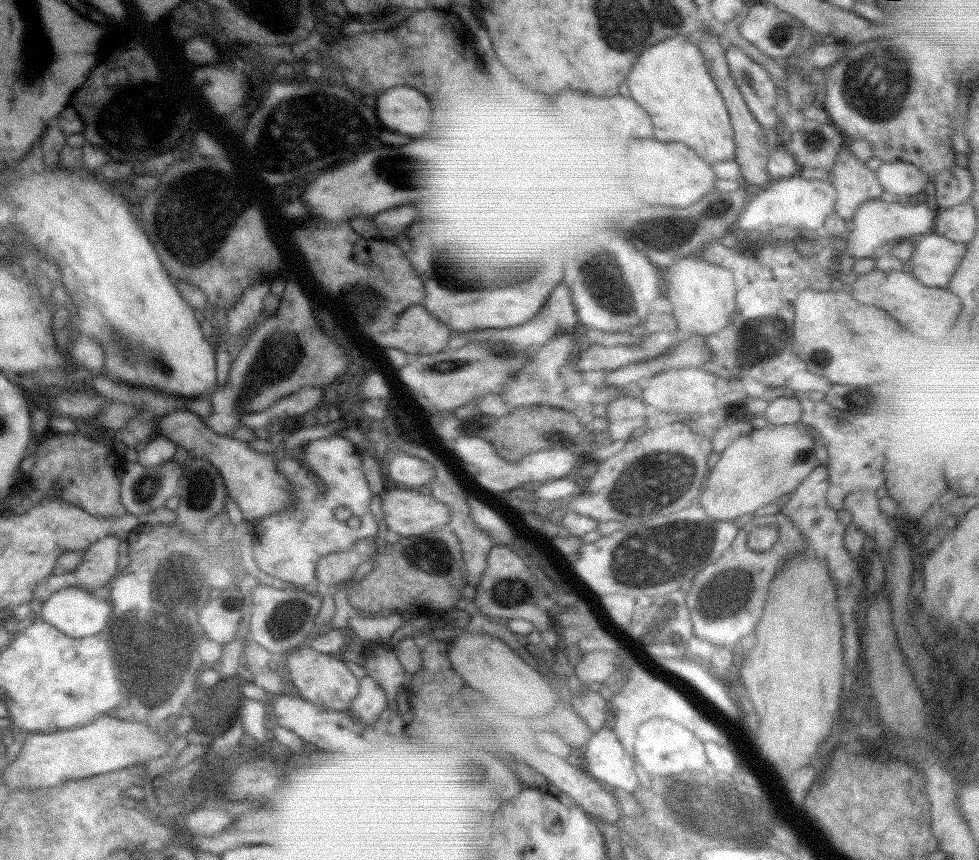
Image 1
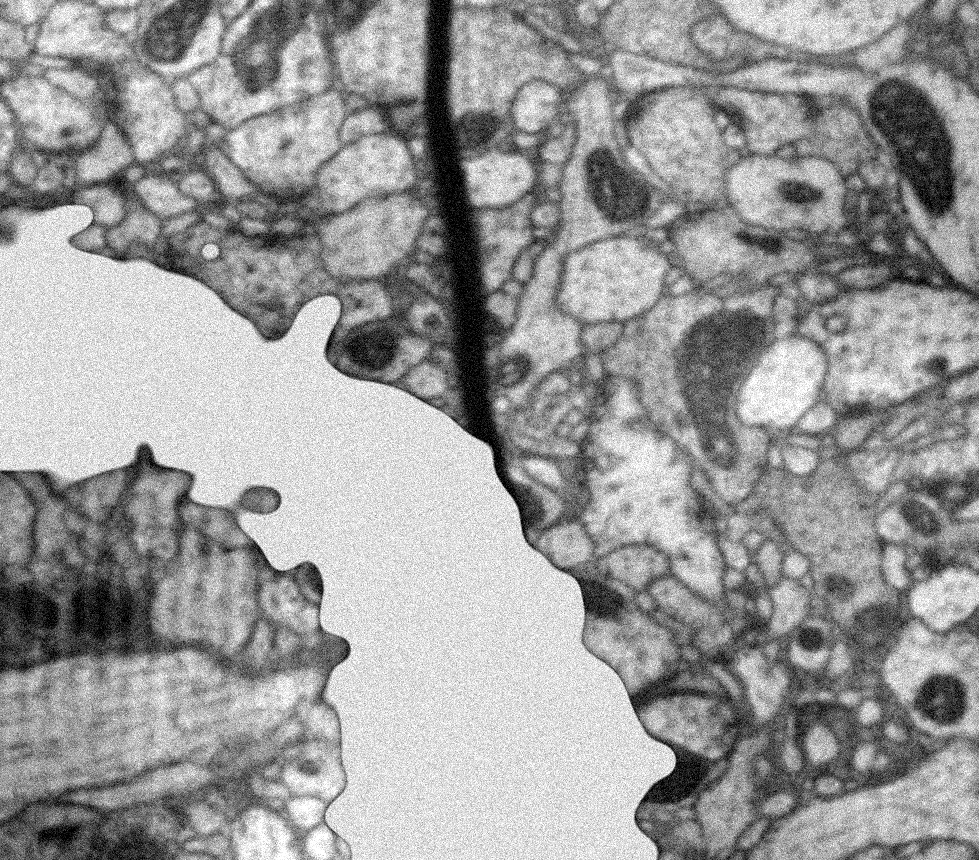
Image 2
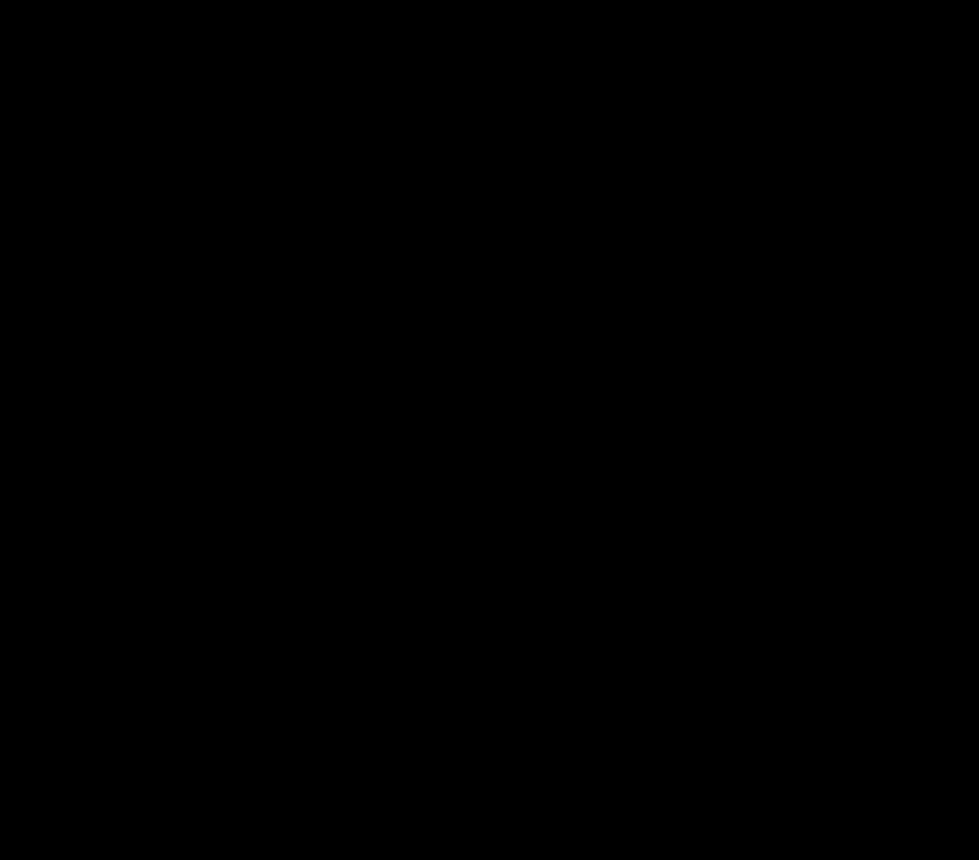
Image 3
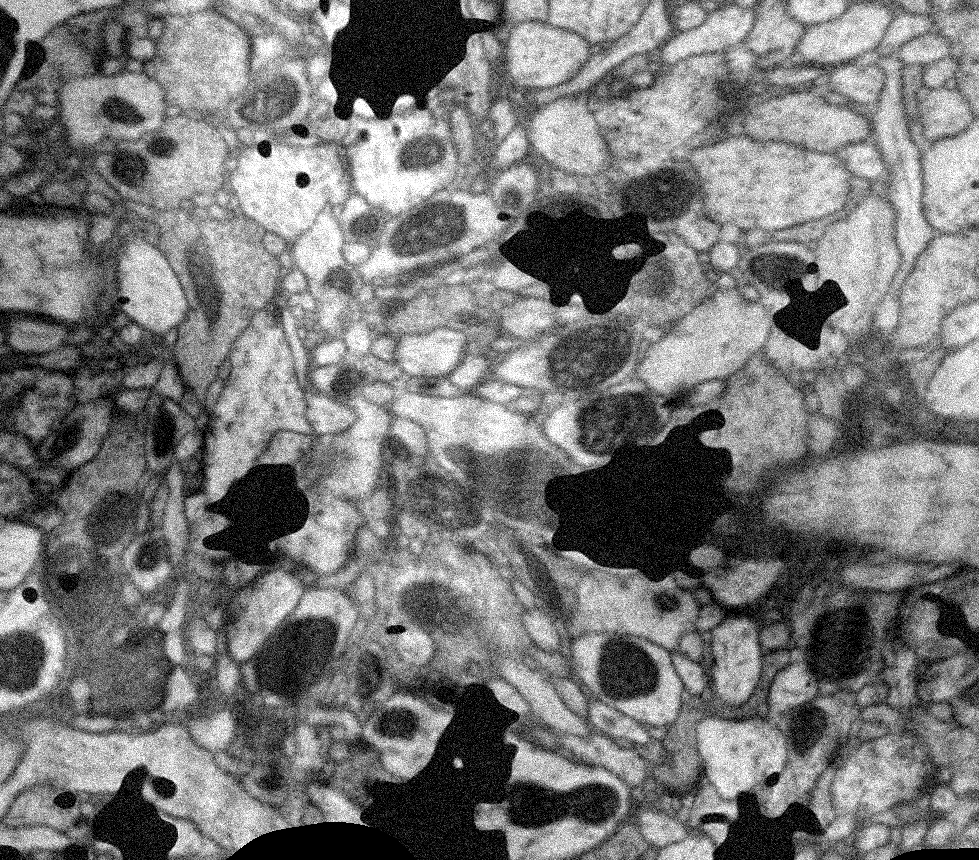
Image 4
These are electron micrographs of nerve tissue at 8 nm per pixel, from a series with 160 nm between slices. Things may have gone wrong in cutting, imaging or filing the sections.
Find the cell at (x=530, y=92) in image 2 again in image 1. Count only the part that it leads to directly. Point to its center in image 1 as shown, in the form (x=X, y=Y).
(x=404, y=111)

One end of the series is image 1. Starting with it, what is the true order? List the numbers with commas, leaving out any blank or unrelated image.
1, 4, 2

